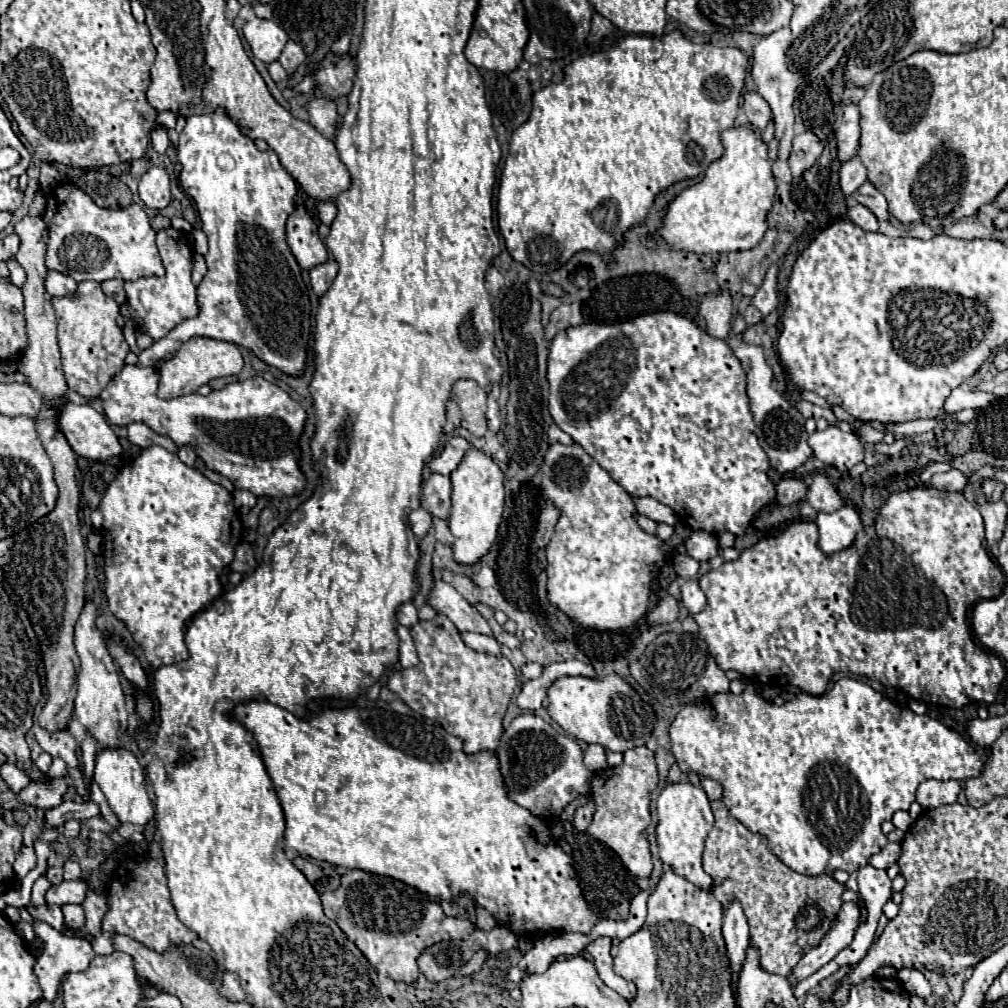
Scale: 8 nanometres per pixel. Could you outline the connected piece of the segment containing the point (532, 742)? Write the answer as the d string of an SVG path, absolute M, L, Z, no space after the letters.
M528 713L516 717L502 733L496 749L508 797L536 817L558 817L576 795L590 793L592 771L582 763L578 743L558 733L544 719Z

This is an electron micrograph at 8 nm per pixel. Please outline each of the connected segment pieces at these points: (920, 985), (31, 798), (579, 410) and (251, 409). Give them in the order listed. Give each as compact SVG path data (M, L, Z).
M900 969L898 971L898 981L902 987L910 993L918 993L920 997L930 997L930 983L918 969Z
M66 777L48 779L42 783L30 783L26 789L16 793L16 799L24 805L32 805L32 807L40 807L40 809L52 809L52 807L58 807L62 803L66 789L68 789Z
M656 311L648 315L638 315L630 321L622 323L582 323L578 327L570 327L560 331L552 339L550 355L548 355L548 383L550 383L550 399L548 409L556 425L566 431L578 445L584 447L584 451L602 467L608 471L608 475L624 487L630 495L638 497L654 497L656 501L668 505L674 509L678 519L682 523L690 523L690 529L702 529L712 535L718 535L722 531L730 531L732 535L742 535L752 521L752 517L770 501L774 501L774 483L768 479L768 457L764 449L758 445L758 439L754 435L754 421L752 413L748 409L748 395L746 395L746 373L740 365L740 361L730 353L730 347L726 341L710 337L706 331L702 331L694 321L672 313L672 311Z
M124 365L124 369L100 393L106 417L112 425L140 421L156 433L172 437L178 447L192 445L196 455L202 457L210 469L226 475L234 487L248 489L256 497L296 495L304 489L304 475L298 467L298 439L306 413L276 383L256 375L242 383L230 383L206 397L192 393L178 397L178 401L158 399L156 389L158 371L154 367L142 369L136 365Z

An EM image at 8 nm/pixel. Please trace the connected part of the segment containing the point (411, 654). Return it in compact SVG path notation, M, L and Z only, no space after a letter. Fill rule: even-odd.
M398 627L398 637L400 637L400 665L402 667L414 667L418 665L418 655L416 655L416 647L410 635L408 627Z

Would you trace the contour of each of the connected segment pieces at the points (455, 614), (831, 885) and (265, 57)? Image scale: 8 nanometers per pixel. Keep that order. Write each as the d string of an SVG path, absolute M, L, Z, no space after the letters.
M442 579L436 581L436 587L428 603L440 613L444 613L460 631L492 635L486 619L476 611L476 607L470 605L454 587L444 583Z
M712 801L710 807L716 823L706 837L702 859L704 871L714 879L710 893L724 909L728 909L730 901L742 905L750 925L750 945L758 951L760 967L766 973L788 977L800 957L818 947L830 931L842 907L840 895L846 891L846 885L838 883L830 873L808 877L792 871L766 849L758 835L734 819L722 801Z
M252 19L246 21L244 29L242 29L248 45L252 47L252 53L262 59L264 63L272 63L278 61L288 35L284 29L280 29L272 19Z

